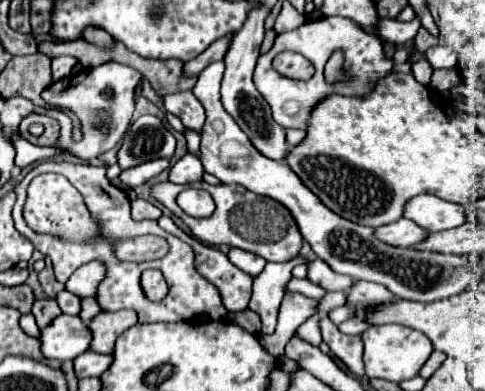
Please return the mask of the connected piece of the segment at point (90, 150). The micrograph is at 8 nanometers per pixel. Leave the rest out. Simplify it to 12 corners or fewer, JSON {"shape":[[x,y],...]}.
{"shape":[[104,63],[42,93],[82,121],[80,159],[112,149],[134,113],[140,73]]}

